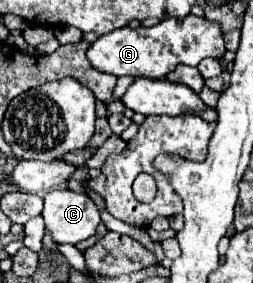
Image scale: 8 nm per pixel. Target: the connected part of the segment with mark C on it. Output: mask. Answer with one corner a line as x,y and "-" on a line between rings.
55,188
43,196
43,202
45,206
41,216
59,244
77,244
87,240
95,234
95,228
101,222
99,210
87,194
69,188

